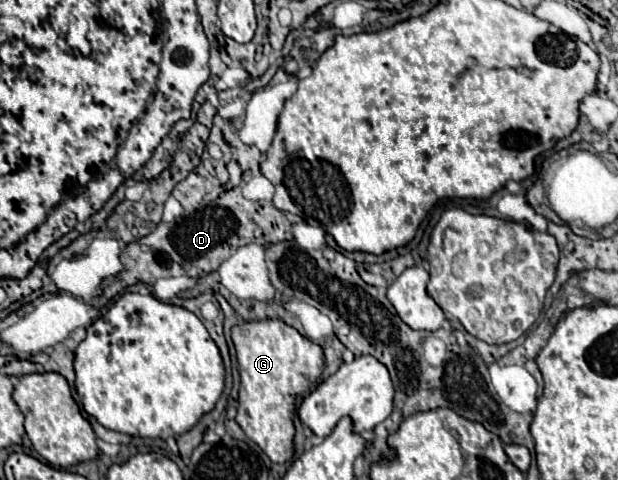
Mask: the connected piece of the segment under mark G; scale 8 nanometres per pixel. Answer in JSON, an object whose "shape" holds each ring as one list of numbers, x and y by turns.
{"shape":[[279,319,245,321,231,329,231,337,241,371,237,423,273,463,285,463,295,455,295,399,313,387,311,381,321,377,323,349]]}

